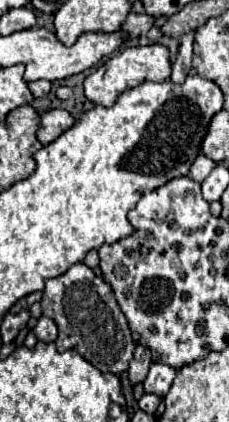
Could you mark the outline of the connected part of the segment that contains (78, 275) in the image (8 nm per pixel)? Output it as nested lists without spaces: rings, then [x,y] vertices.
[[[74,264],[66,274],[58,278],[50,278],[44,288],[44,296],[40,300],[42,314],[52,318],[58,326],[58,350],[94,350],[94,364],[100,368],[100,364],[108,366],[112,374],[122,374],[128,370],[128,362],[134,354],[134,340],[128,330],[128,322],[122,314],[122,310],[116,304],[114,292],[110,286],[102,280],[102,276],[96,276],[86,264]]]

